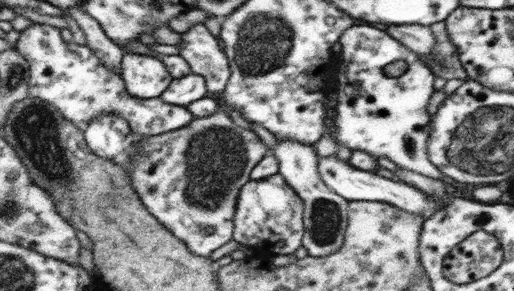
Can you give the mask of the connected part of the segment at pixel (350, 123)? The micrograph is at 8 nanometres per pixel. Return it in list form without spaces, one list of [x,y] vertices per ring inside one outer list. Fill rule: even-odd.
[[[352,25],[340,37],[341,46],[340,67],[338,69],[338,89],[336,107],[336,147],[345,145],[348,149],[369,153],[374,158],[388,157],[399,167],[415,171],[432,179],[443,180],[445,175],[430,161],[427,152],[428,140],[431,138],[431,120],[428,113],[428,103],[435,93],[435,75],[426,67],[419,55],[406,48],[400,41],[393,39],[386,31],[374,29],[370,25]],[[394,61],[405,61],[407,70],[398,77],[387,76],[384,66]]]

